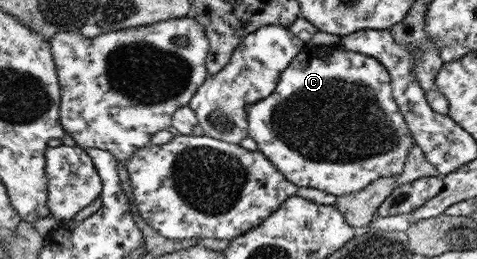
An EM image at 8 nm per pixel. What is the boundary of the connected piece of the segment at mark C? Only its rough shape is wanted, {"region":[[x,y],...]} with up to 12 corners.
{"region":[[306,45],[248,107],[290,183],[336,196],[404,171],[387,68]]}

